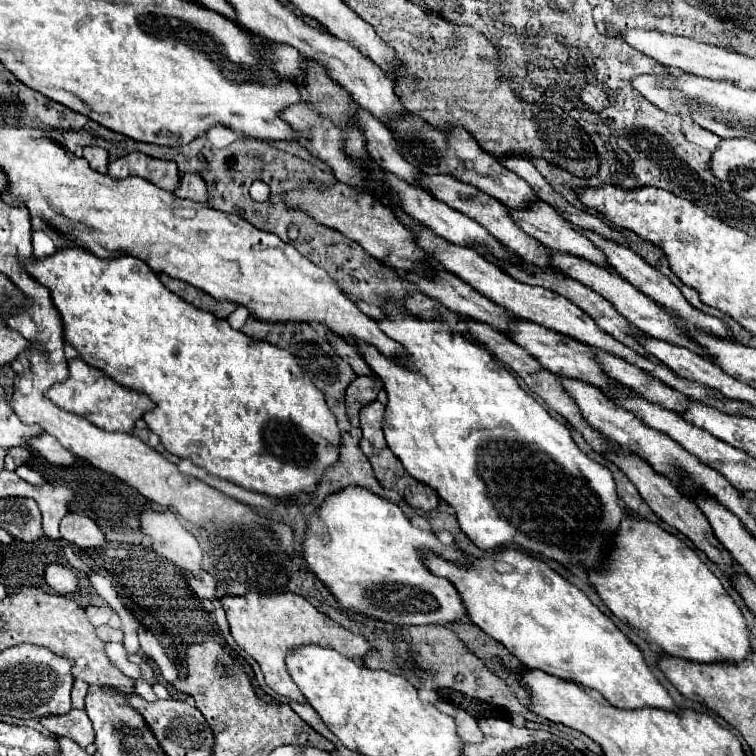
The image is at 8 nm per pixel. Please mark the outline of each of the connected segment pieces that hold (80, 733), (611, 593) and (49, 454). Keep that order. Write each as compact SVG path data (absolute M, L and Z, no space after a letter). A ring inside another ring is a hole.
M70 710L64 716L46 716L42 726L56 736L72 738L80 748L86 748L94 742L94 728L84 710Z
M628 512L628 520L620 524L620 532L616 534L616 548L612 548L608 564L604 564L604 568L598 568L596 572L588 572L588 580L616 618L620 618L622 622L626 618L630 626L644 632L650 642L658 644L662 652L692 662L708 664L708 662L740 662L752 650L742 612L728 596L728 592L722 588L720 580L710 572L710 568L678 536L662 530L654 522L634 518L632 512Z
M40 432L40 436L34 436L32 440L28 440L28 444L34 450L38 450L38 454L42 454L50 464L58 464L58 466L72 466L74 464L74 454L68 452L62 444L58 444L46 432Z

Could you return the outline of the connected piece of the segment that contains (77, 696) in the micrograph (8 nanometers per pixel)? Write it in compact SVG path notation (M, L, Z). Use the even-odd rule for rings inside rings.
M74 680L74 688L72 688L72 708L84 708L84 698L88 694L90 686L84 684L82 680Z

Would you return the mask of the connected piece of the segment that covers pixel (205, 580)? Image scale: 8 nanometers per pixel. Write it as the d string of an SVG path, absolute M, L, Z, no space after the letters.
M202 571L198 577L194 577L189 572L185 572L185 577L191 590L199 598L214 599L216 597L216 584L212 576L206 571Z

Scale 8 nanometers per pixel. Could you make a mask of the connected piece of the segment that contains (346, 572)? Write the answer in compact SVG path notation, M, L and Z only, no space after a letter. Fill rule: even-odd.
M356 486L326 496L308 520L302 544L308 570L346 610L396 626L452 624L468 618L456 588L446 578L428 572L420 560L420 548L428 548L454 562L466 560L456 544L446 546L432 532L414 528L394 502Z

